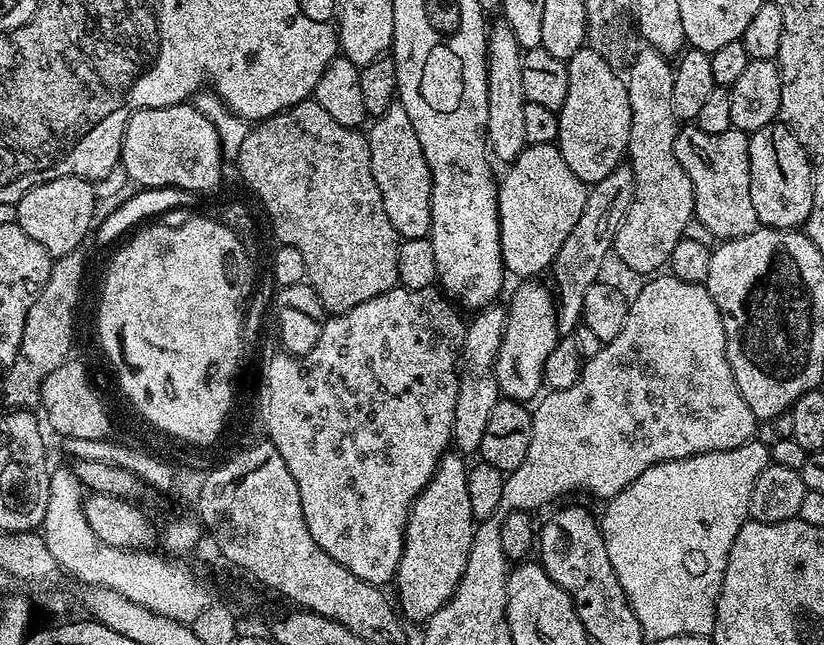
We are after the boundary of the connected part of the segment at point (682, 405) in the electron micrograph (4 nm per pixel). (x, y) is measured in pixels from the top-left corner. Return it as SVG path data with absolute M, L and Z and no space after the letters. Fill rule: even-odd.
M656 274L649 280L652 281L642 285L640 293L636 297L634 295L631 297L626 314L626 326L622 326L622 334L618 334L618 338L609 340L601 346L598 354L594 354L594 358L583 361L578 382L574 382L574 386L570 386L566 390L545 391L535 401L535 404L537 403L536 408L531 409L530 450L526 450L526 458L522 461L522 466L518 466L518 470L509 472L504 477L504 489L500 503L501 513L535 513L536 508L550 503L555 496L566 495L567 492L589 492L592 496L611 498L618 495L622 490L626 490L626 486L633 484L638 478L638 474L650 470L650 466L671 460L690 458L703 452L734 450L738 446L748 443L757 435L757 418L750 410L750 406L746 406L746 398L742 398L742 394L734 382L734 374L730 370L730 362L726 354L726 334L722 330L722 318L707 287L704 284L682 282L682 278L671 274Z

